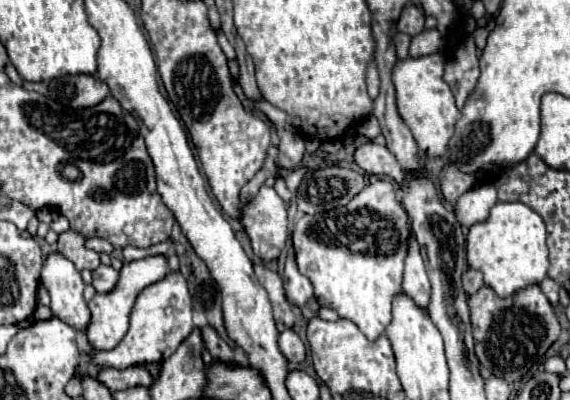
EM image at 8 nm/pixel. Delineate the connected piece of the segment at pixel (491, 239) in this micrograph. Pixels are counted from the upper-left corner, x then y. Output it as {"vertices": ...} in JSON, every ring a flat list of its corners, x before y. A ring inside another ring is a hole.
{"vertices":[[497,203,485,223,477,223,467,235,467,263,483,273,485,285,499,297,509,297,519,289,539,285,549,269,547,229,543,219,525,203]]}

